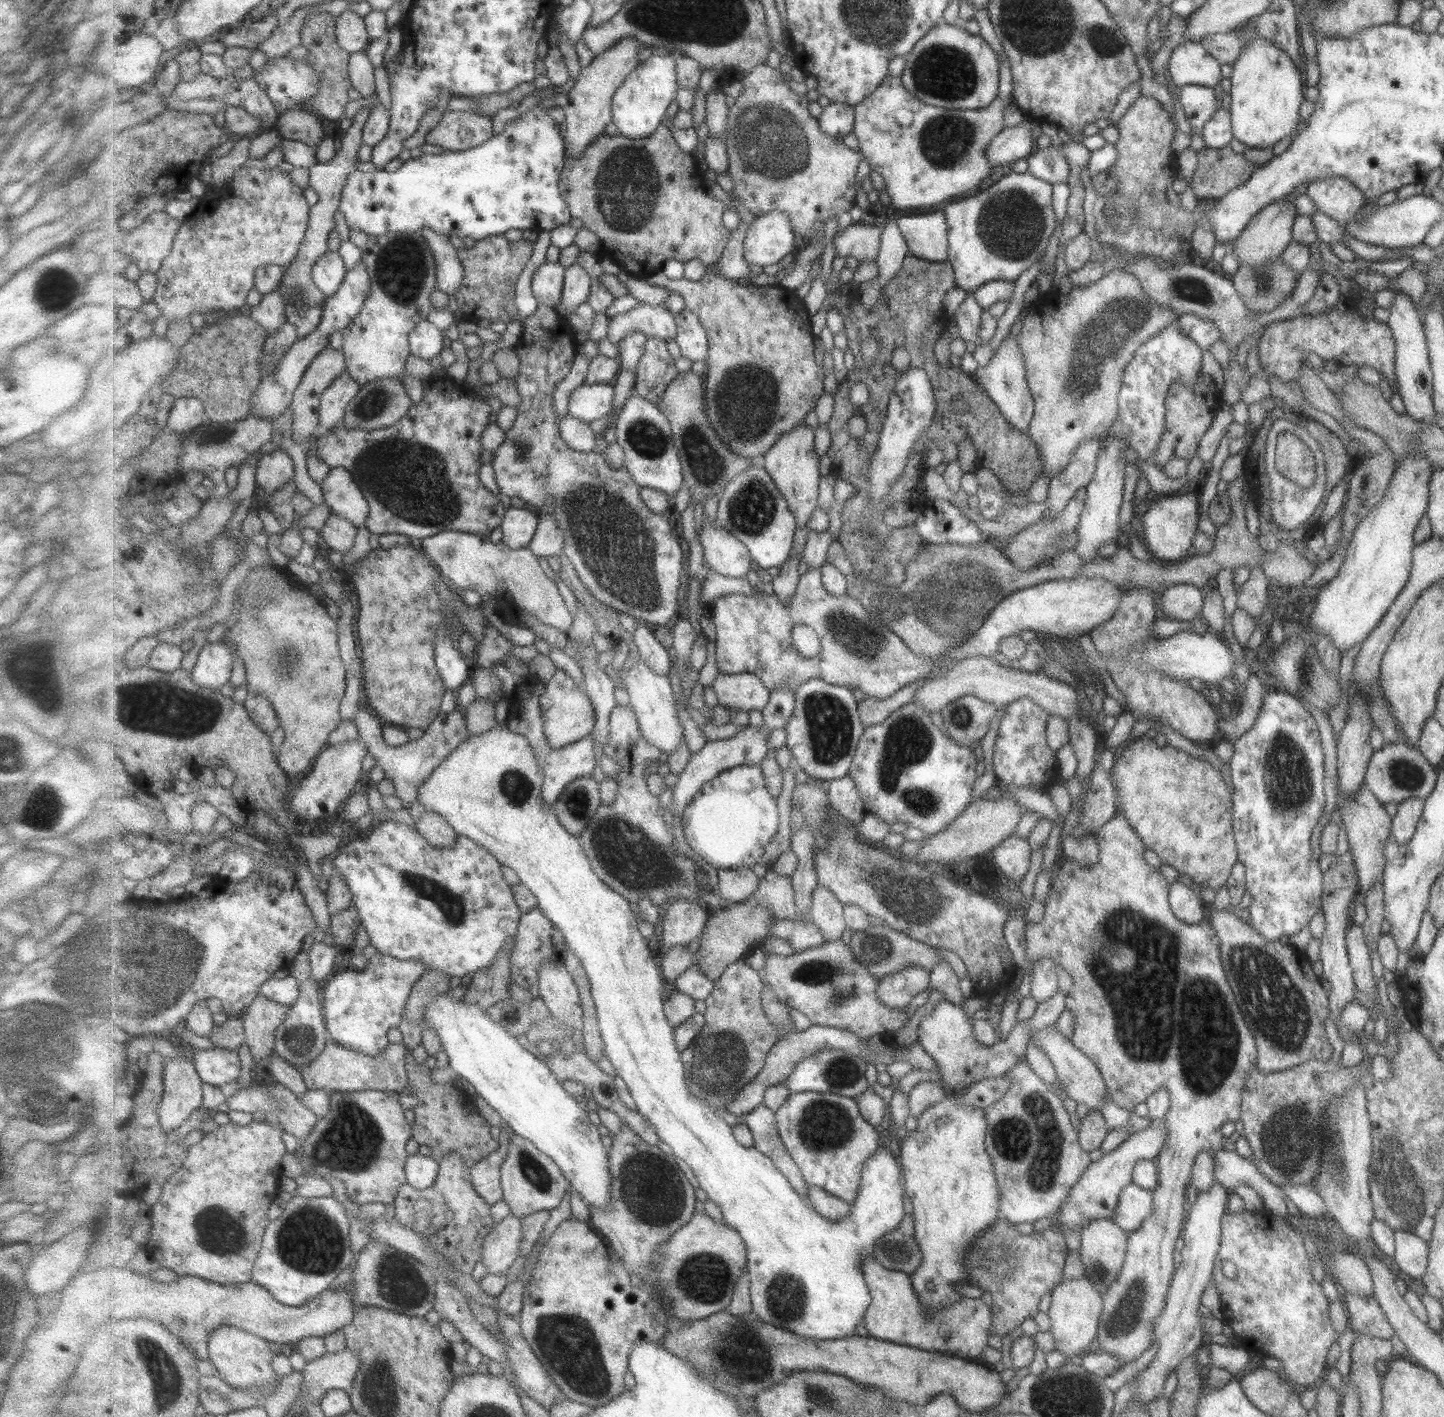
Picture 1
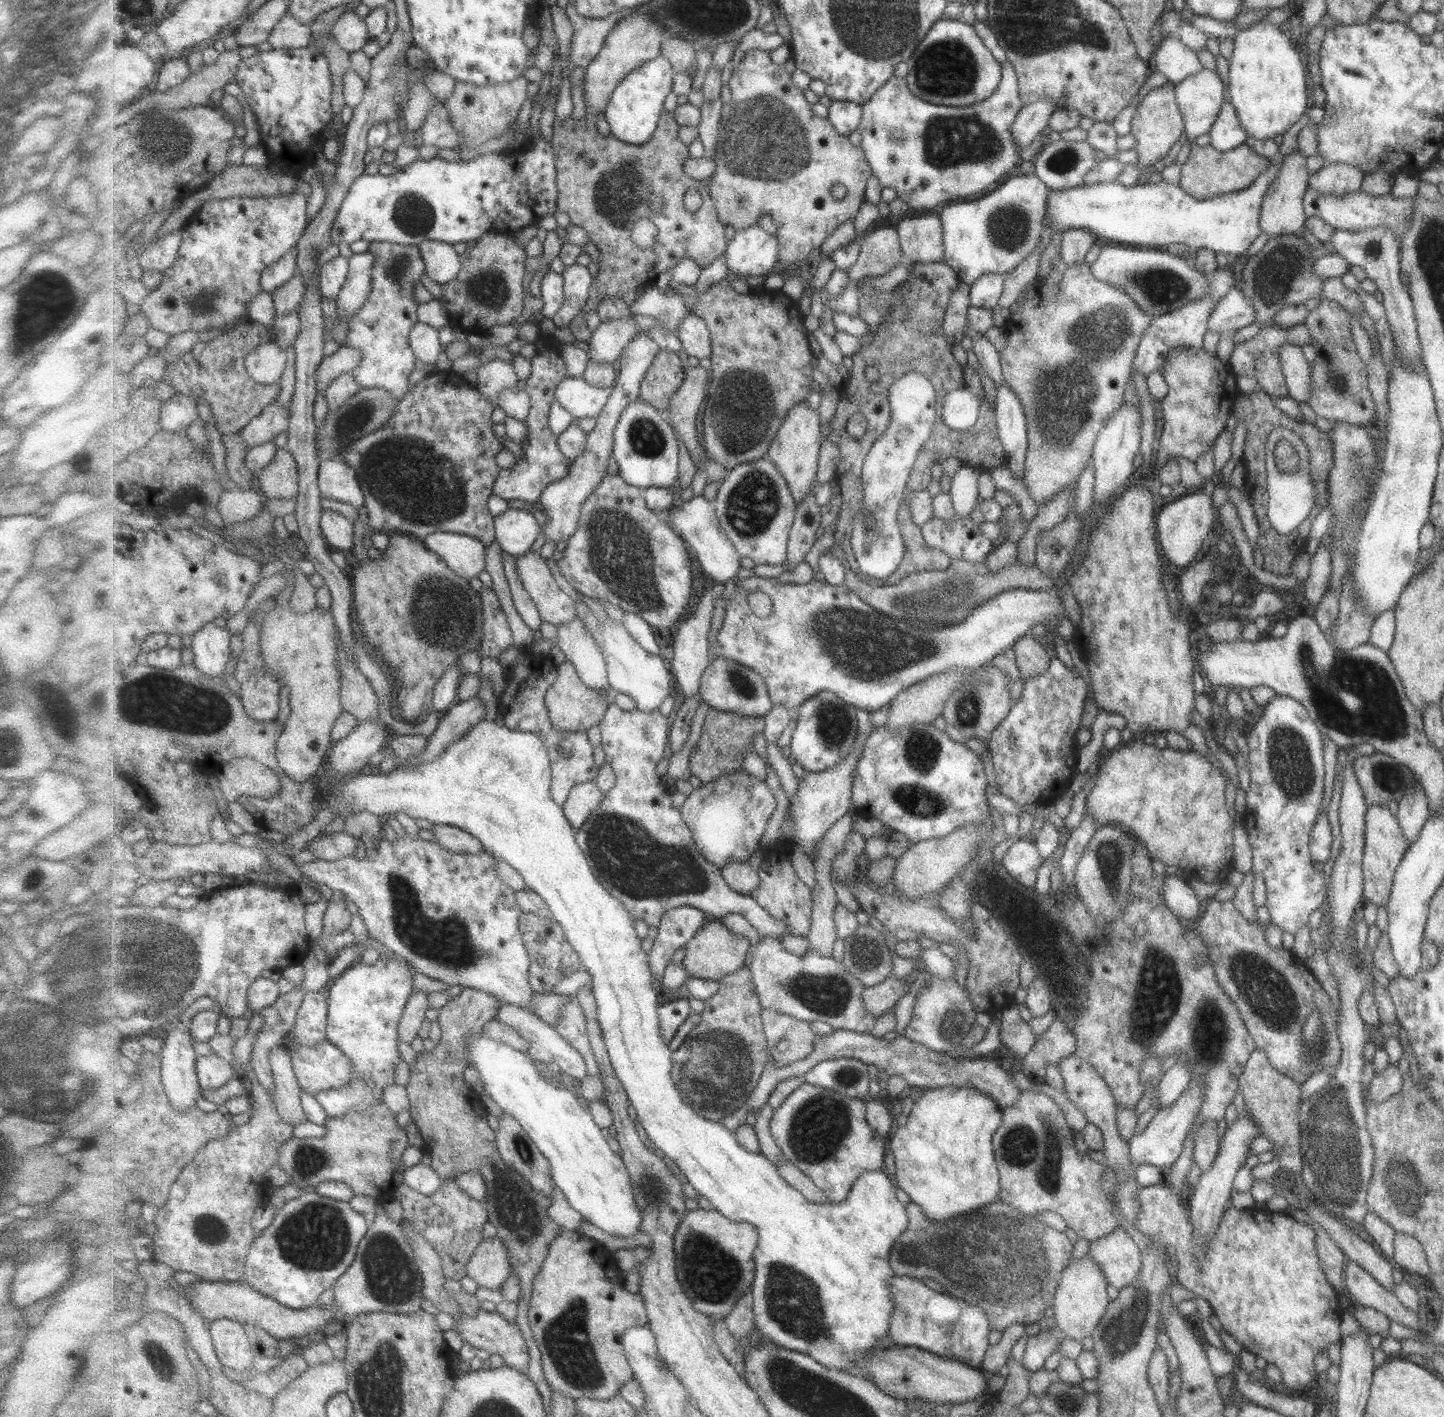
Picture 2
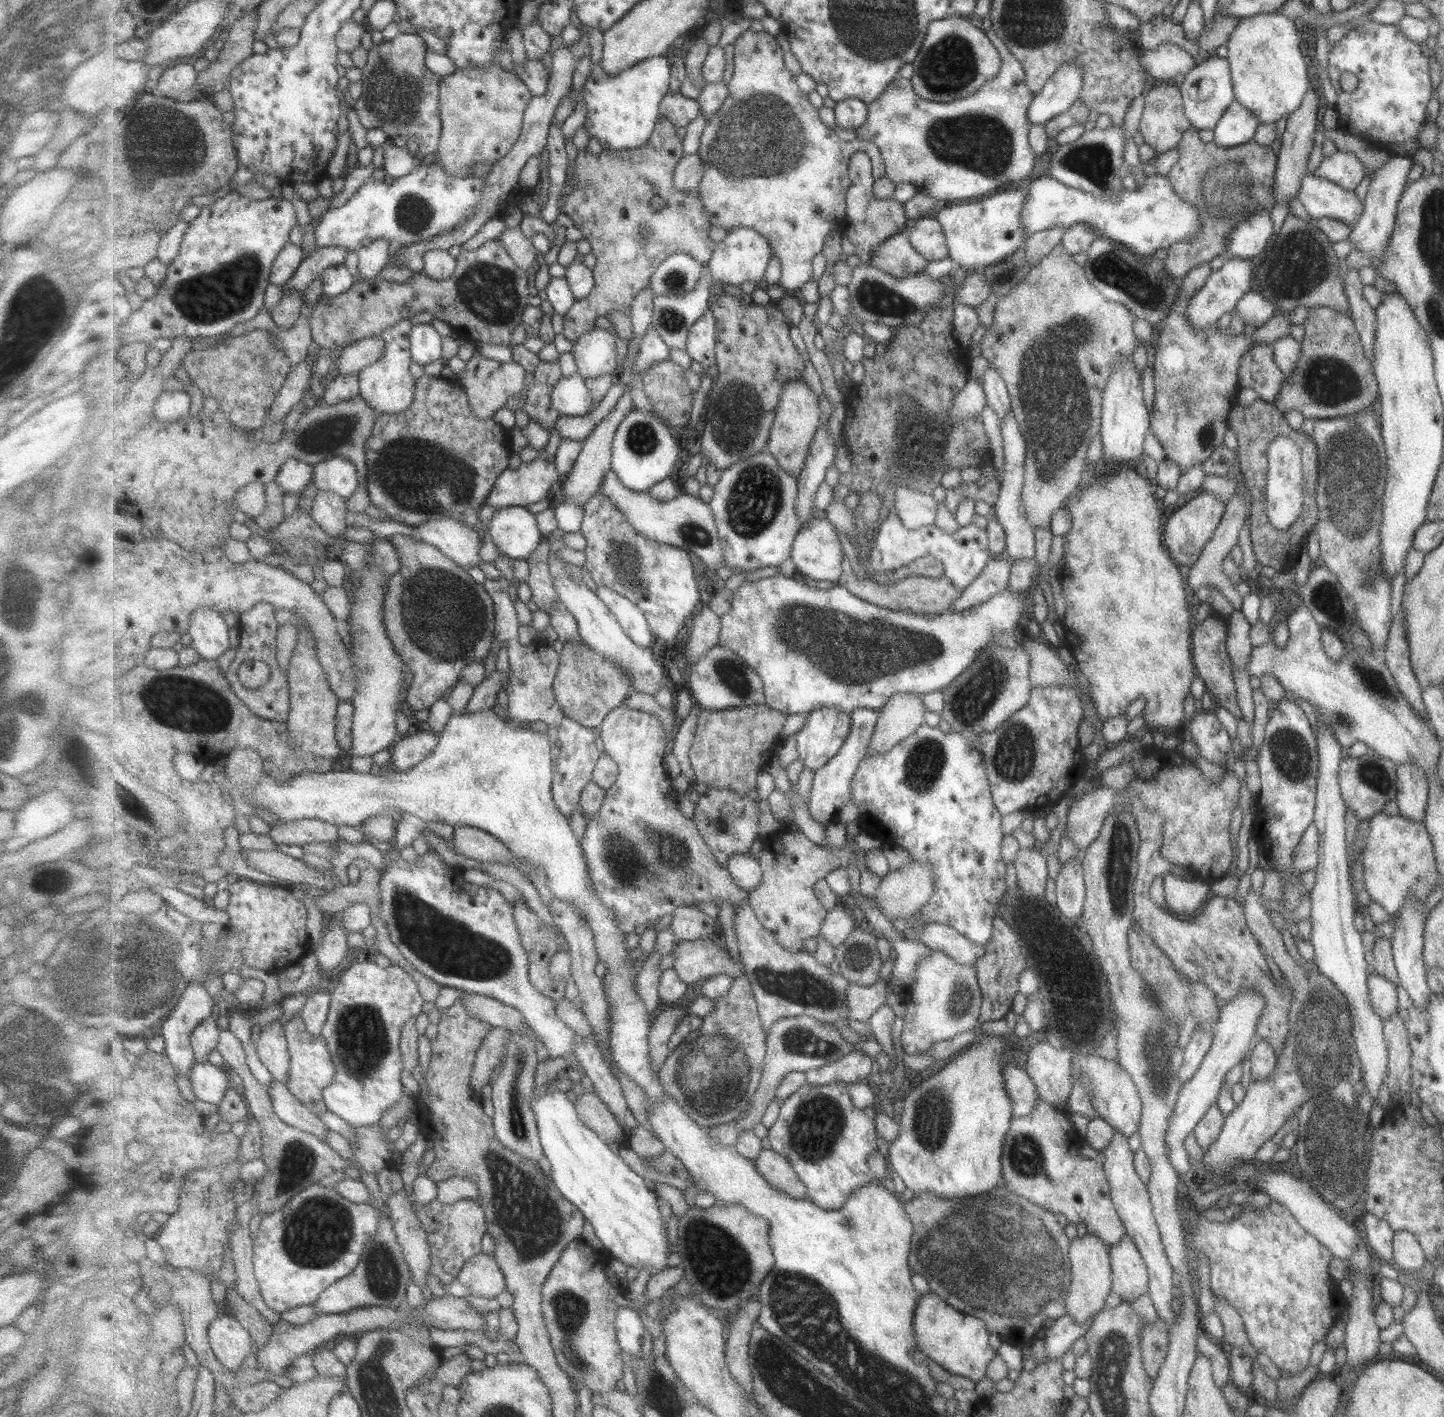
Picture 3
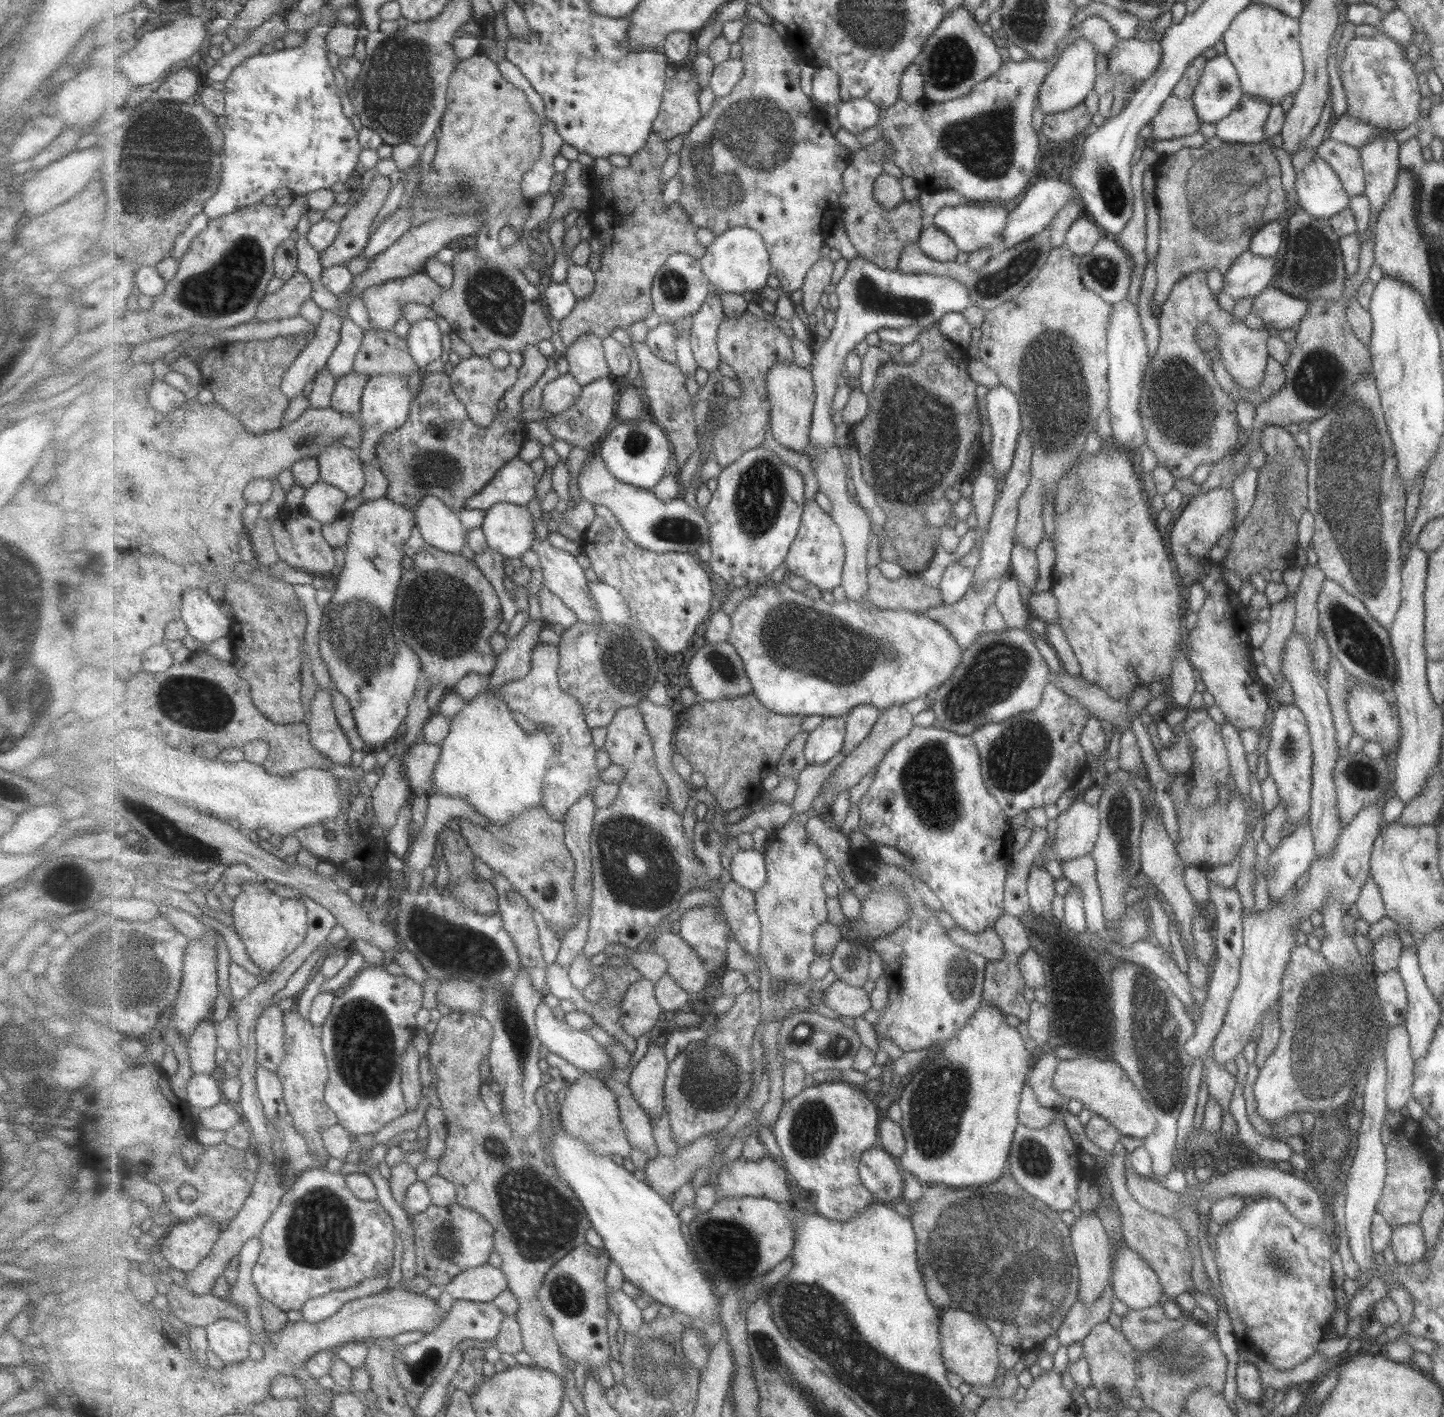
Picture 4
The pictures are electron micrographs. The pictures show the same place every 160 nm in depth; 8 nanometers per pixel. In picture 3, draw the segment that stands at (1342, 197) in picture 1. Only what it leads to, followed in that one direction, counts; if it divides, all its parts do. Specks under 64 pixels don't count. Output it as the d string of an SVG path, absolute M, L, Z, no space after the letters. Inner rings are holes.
M1336 149L1323 156L1319 166L1311 175L1352 191L1361 182L1365 173L1365 168L1353 153Z

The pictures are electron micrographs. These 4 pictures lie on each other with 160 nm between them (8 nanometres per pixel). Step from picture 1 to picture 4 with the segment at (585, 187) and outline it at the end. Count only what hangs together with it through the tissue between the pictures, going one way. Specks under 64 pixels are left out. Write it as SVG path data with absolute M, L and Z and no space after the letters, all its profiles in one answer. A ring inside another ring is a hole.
M653 132L648 143L633 156L625 168L615 167L609 180L593 177L591 185L592 206L594 215L589 219L593 235L601 241L603 254L601 266L596 272L596 288L592 295L579 299L573 311L559 322L559 335L566 348L570 347L580 336L593 334L602 339L610 337L617 328L627 330L635 322L643 322L654 312L652 286L657 272L665 262L678 253L687 254L696 259L703 259L707 248L697 239L699 227L692 223L691 216L667 216L667 205L664 203L664 164L669 158L667 137Z

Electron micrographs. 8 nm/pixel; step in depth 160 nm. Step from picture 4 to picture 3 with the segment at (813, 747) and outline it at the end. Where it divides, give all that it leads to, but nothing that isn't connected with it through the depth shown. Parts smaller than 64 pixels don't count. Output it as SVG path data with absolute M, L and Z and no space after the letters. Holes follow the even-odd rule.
M820 708L807 716L801 733L795 734L803 765L815 772L824 768L844 747L852 732L852 717L836 708Z

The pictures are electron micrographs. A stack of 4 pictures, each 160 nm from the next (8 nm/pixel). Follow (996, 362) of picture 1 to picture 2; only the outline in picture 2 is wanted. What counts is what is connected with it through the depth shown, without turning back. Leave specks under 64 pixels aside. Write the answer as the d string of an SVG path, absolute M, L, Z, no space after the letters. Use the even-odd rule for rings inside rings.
M1007 381L996 387L996 423L998 435L1008 456L1007 466L1015 480L1021 481L1026 453L1026 422L1023 409L1015 393L1009 390Z

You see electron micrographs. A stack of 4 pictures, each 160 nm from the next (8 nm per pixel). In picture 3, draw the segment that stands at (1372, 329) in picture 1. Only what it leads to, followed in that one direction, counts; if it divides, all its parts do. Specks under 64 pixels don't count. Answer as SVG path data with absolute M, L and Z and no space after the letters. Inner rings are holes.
M1254 344L1242 356L1237 372L1239 388L1250 388L1257 399L1273 404L1283 384L1283 374L1275 367L1269 344Z

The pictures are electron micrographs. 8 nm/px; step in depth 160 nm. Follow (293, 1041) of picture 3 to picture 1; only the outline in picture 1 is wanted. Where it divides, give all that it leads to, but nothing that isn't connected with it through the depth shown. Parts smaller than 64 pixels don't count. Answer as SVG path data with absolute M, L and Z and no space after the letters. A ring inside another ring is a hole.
M331 1041L325 1050L300 1072L310 1090L329 1092L361 1092L379 1090L381 1092L401 1092L408 1079L409 1049L404 1043L391 1043L381 1054L369 1056L349 1049L343 1044Z

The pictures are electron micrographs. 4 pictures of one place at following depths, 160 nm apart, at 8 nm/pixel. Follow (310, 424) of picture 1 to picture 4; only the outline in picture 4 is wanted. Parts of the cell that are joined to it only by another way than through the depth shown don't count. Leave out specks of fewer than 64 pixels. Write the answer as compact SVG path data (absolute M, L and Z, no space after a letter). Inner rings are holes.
M365 331L356 359L354 371L370 377L397 375L408 379L420 366L409 352L406 339L393 331Z

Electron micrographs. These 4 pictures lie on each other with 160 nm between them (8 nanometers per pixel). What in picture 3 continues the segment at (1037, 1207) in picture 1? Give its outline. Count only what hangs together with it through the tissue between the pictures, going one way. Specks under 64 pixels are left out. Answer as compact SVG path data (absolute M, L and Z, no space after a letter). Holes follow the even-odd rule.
M1036 1098L1027 1116L1014 1116L1010 1120L1003 1156L1007 1182L1003 1184L1024 1200L1053 1214L1062 1214L1069 1224L1084 1221L1086 1232L1106 1246L1117 1245L1124 1229L1113 1209L1102 1164L1097 1159L1081 1157L1079 1149L1083 1145L1082 1134L1072 1127L1067 1116Z

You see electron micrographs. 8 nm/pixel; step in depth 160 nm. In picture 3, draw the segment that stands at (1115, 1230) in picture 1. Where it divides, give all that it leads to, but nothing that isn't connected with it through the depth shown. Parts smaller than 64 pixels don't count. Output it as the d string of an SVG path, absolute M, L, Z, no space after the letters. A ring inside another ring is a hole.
M1124 1235L1117 1245L1107 1246L1110 1291L1120 1300L1135 1300L1148 1291L1148 1277L1140 1254Z

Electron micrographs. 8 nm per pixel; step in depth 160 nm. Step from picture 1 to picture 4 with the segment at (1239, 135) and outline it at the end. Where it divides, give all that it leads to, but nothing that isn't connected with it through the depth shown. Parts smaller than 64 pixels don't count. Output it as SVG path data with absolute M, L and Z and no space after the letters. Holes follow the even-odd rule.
M1249 3L1231 20L1220 42L1224 45L1224 55L1235 69L1244 95L1269 101L1273 106L1279 104L1283 96L1292 96L1300 85L1303 67L1298 46L1298 20L1285 16L1285 13L1262 4Z

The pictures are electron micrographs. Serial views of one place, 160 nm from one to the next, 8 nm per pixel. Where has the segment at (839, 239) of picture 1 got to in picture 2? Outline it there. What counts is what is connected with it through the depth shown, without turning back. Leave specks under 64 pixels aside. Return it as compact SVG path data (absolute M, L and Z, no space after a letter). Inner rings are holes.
M891 227L877 228L859 240L860 255L848 269L849 281L857 284L867 277L877 277L891 272L903 261L903 250L898 230Z

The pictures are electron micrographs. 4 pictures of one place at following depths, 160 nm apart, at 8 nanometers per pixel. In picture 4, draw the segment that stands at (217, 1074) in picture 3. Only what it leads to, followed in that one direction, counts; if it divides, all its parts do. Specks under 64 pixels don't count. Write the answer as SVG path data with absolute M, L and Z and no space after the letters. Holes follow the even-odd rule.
M194 1074L187 1085L186 1101L189 1105L205 1110L224 1101L224 1094L217 1074Z

